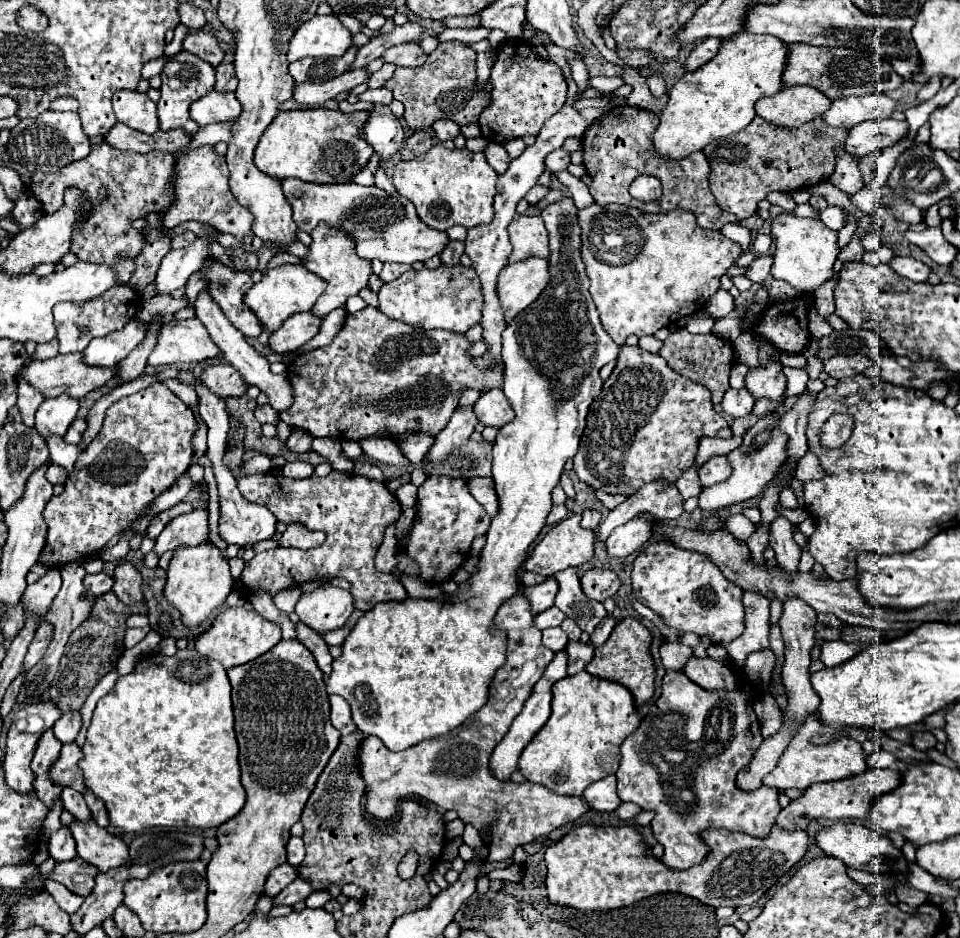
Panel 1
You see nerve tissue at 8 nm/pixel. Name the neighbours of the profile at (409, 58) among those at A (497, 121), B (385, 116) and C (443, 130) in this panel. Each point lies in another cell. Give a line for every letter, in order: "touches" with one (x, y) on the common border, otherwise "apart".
A: apart
B: apart
C: apart

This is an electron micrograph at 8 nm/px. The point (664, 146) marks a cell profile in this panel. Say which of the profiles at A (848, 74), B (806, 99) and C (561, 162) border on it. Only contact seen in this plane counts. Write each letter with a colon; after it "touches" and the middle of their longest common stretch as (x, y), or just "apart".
A: touches (785, 66)
B: touches (764, 98)
C: apart

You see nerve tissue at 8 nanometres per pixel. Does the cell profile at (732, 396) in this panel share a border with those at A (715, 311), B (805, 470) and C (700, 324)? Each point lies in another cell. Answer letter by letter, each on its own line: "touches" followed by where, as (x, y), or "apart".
A: apart
B: apart
C: apart

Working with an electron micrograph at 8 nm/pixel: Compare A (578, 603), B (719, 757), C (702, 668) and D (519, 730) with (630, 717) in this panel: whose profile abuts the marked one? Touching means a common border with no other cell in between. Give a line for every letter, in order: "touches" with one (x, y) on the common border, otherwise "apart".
A: apart
B: touches (623, 742)
C: apart
D: touches (544, 723)

